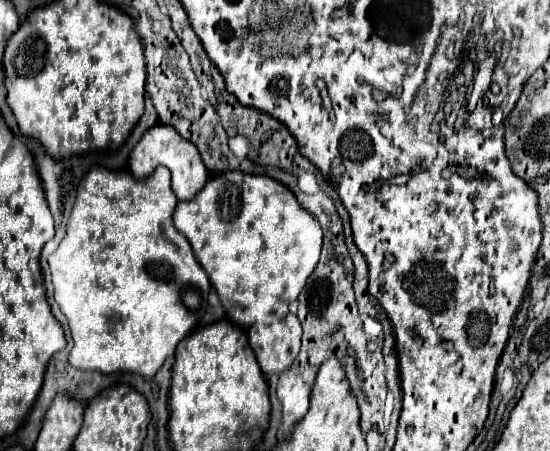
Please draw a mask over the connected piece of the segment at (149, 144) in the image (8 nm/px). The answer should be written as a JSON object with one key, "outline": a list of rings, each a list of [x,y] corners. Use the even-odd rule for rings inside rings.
{"outline":[[[161,123],[151,127],[149,131],[145,131],[145,135],[135,145],[135,149],[131,151],[131,157],[129,157],[129,169],[135,179],[149,177],[159,165],[163,165],[171,171],[171,187],[173,187],[177,199],[181,199],[181,201],[193,199],[205,187],[205,183],[209,179],[207,167],[197,151],[197,147],[191,141],[183,139],[171,125],[161,125]]]}

